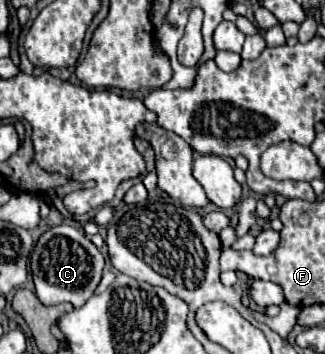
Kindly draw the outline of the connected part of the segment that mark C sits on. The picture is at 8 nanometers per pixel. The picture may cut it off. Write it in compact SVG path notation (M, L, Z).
M58 224L58 226L52 226L50 230L46 230L34 244L30 260L32 260L36 296L46 306L72 302L76 308L80 308L94 294L96 286L100 284L102 268L104 268L104 256L86 238L84 230L66 226L66 224Z

